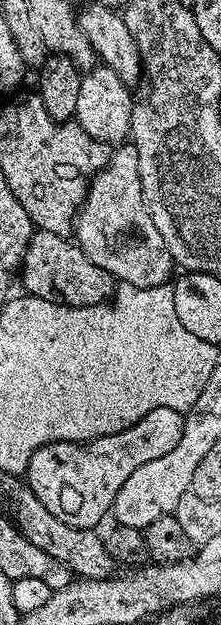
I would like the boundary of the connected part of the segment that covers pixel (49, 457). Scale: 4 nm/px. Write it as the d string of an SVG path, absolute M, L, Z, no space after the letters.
M156 408L148 412L136 425L129 426L115 434L109 434L103 438L93 438L90 442L53 442L44 444L36 450L28 460L28 468L24 475L24 481L30 487L30 491L56 516L56 520L64 520L64 524L72 524L72 528L84 528L93 530L99 524L102 517L109 515L114 509L116 492L124 485L124 480L136 472L136 468L148 464L151 460L157 460L159 456L172 452L176 444L180 444L180 436L184 436L183 411L172 408Z

